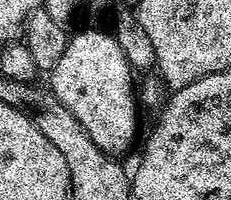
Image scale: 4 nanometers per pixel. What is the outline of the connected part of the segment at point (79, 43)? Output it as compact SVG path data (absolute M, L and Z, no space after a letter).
M85 30L89 31L81 31L70 38L63 57L59 57L59 65L53 67L47 83L55 93L55 97L59 97L59 101L67 105L71 113L75 113L79 125L83 125L83 129L87 131L87 137L91 137L91 141L95 141L95 145L107 155L121 157L121 154L132 145L133 138L137 135L136 129L133 128L137 123L136 117L133 116L132 103L132 99L135 99L134 72L130 68L123 49L119 49L119 41L115 41L115 37L108 30Z

